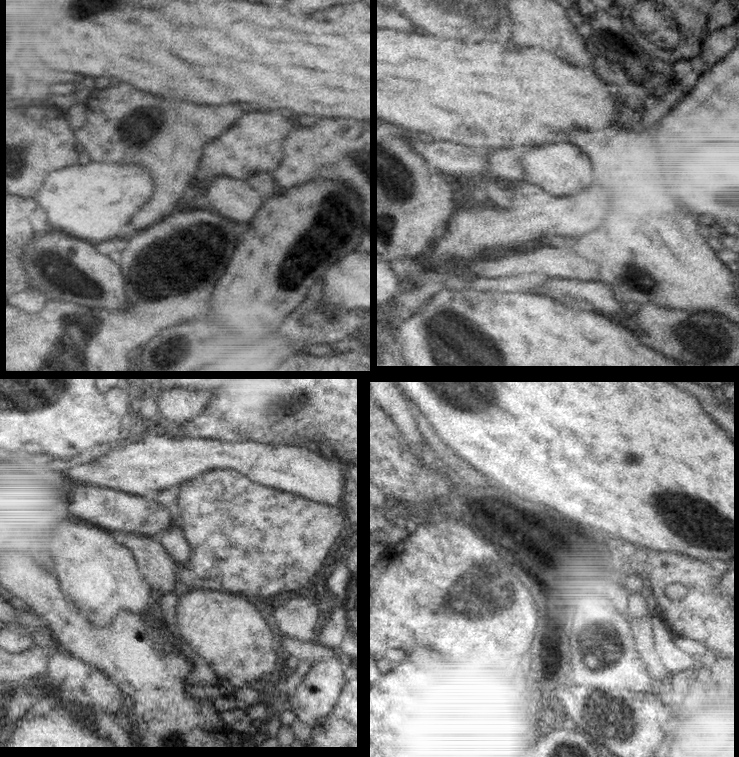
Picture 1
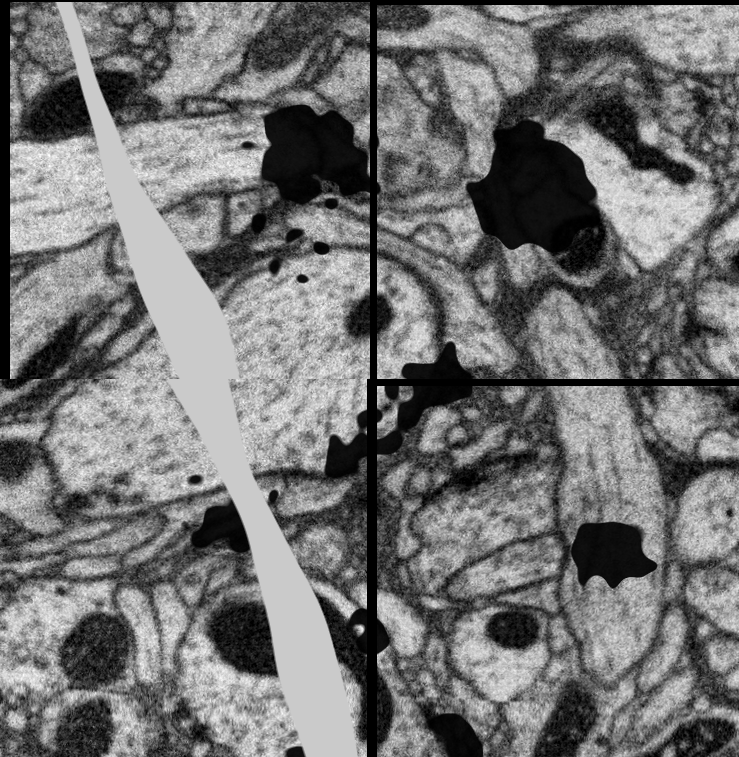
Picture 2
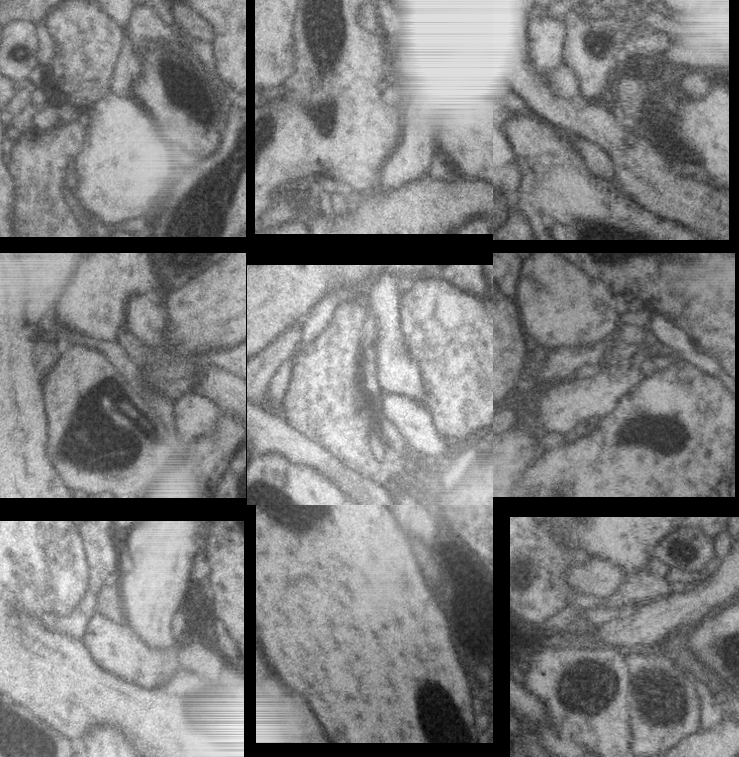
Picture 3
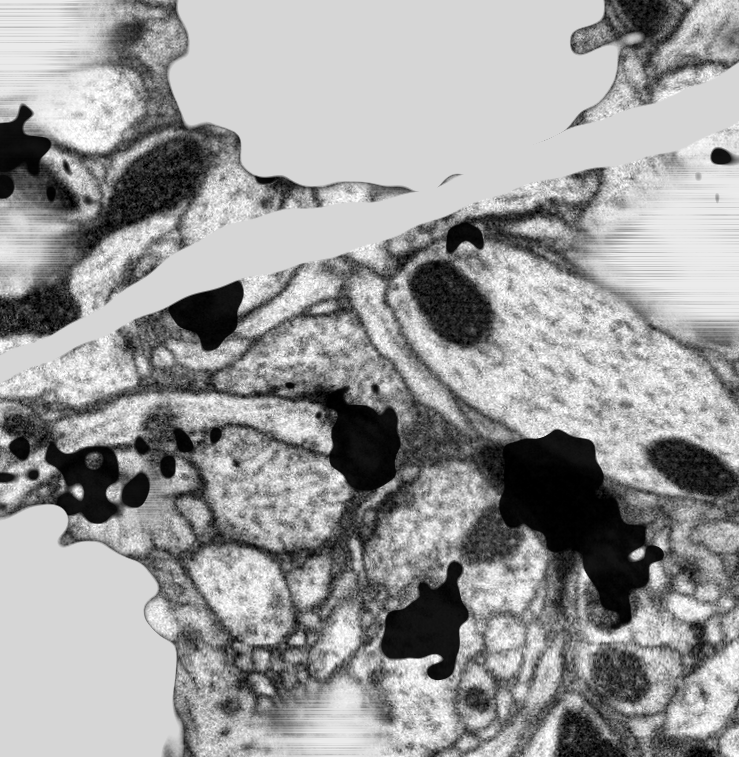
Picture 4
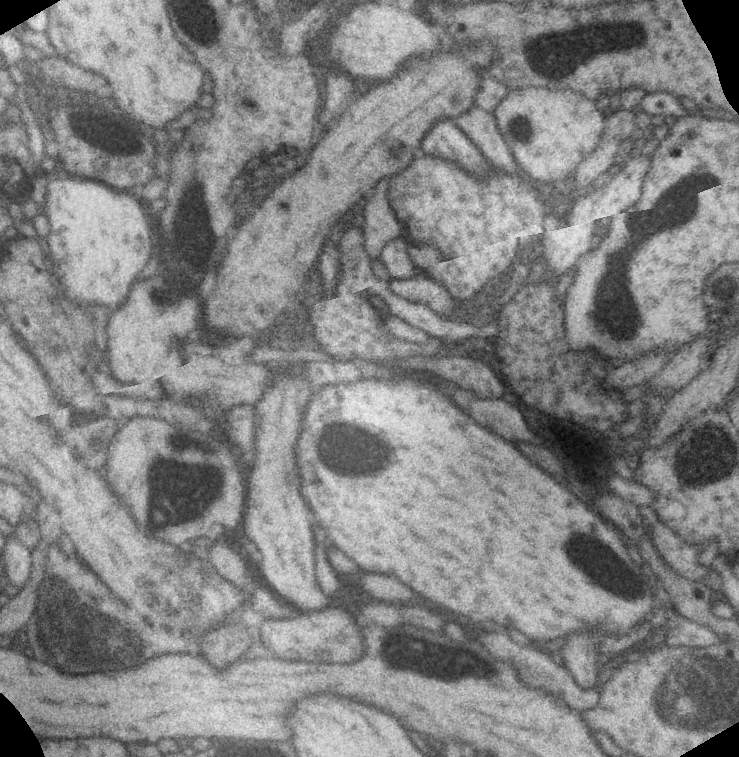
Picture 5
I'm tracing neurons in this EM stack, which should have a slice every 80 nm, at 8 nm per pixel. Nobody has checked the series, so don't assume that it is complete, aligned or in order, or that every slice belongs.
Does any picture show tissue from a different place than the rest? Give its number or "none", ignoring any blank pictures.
none

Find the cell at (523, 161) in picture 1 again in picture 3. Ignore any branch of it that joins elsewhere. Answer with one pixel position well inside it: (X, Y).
(116, 648)

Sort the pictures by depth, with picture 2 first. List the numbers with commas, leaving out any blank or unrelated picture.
2, 5, 3, 4, 1

